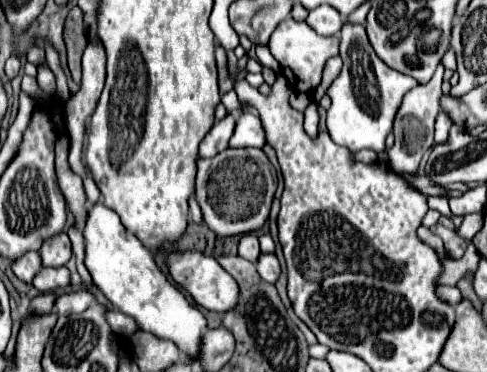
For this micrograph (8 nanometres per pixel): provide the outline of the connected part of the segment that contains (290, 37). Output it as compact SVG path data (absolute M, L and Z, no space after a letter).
M286 17L276 27L276 31L270 35L268 49L274 55L274 59L280 63L282 75L288 79L290 87L294 91L312 93L320 85L322 67L324 67L326 59L332 55L338 55L338 35L320 37L316 31L310 31L310 27L306 27L306 23L294 21L292 17Z

